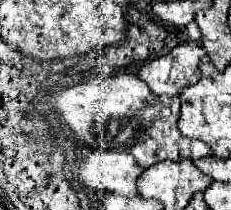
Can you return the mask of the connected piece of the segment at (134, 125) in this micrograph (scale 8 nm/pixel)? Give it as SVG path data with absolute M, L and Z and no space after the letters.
M120 73L106 79L92 79L52 95L62 121L76 133L78 139L96 149L112 149L134 155L140 167L172 159L202 159L210 157L210 147L204 141L182 137L178 131L180 101L174 97L154 97L148 85L132 73Z

